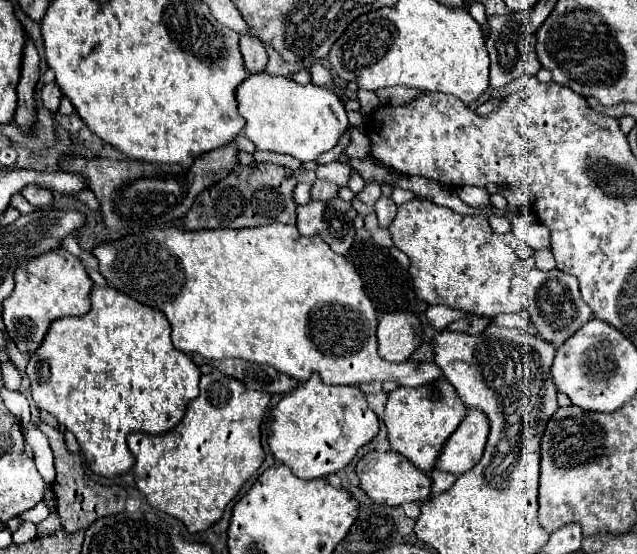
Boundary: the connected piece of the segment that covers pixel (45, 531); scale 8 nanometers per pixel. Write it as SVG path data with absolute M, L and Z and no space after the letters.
M51 513L46 520L37 525L38 535L45 536L55 533L60 528L60 518L57 513Z

